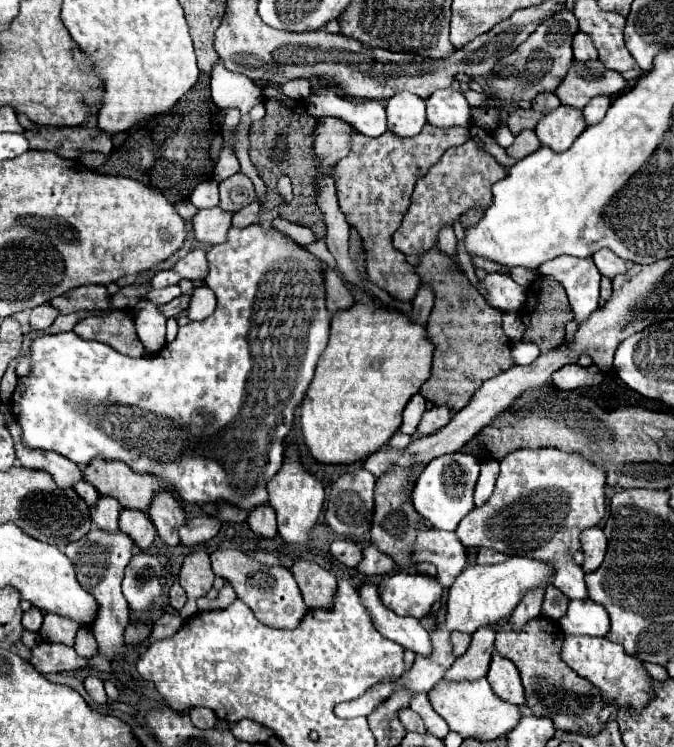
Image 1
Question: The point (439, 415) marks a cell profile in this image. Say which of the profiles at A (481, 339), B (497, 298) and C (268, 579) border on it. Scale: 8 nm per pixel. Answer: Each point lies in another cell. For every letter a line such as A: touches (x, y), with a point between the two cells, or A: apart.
A: touches (443, 404)
B: apart
C: apart

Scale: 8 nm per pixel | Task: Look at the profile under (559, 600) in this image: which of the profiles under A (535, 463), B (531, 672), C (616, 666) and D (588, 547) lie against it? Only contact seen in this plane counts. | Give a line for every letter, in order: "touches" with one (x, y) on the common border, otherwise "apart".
A: touches (561, 592)
B: touches (549, 617)
C: apart
D: apart

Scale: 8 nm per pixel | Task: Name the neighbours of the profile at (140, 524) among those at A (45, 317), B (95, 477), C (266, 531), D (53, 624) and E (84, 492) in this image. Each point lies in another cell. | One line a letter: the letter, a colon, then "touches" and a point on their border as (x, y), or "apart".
A: apart
B: touches (134, 510)
C: apart
D: apart
E: apart

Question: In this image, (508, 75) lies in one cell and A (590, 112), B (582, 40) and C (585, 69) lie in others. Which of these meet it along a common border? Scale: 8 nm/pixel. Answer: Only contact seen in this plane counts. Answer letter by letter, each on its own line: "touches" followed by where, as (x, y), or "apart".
A: apart
B: touches (571, 45)
C: touches (565, 76)

